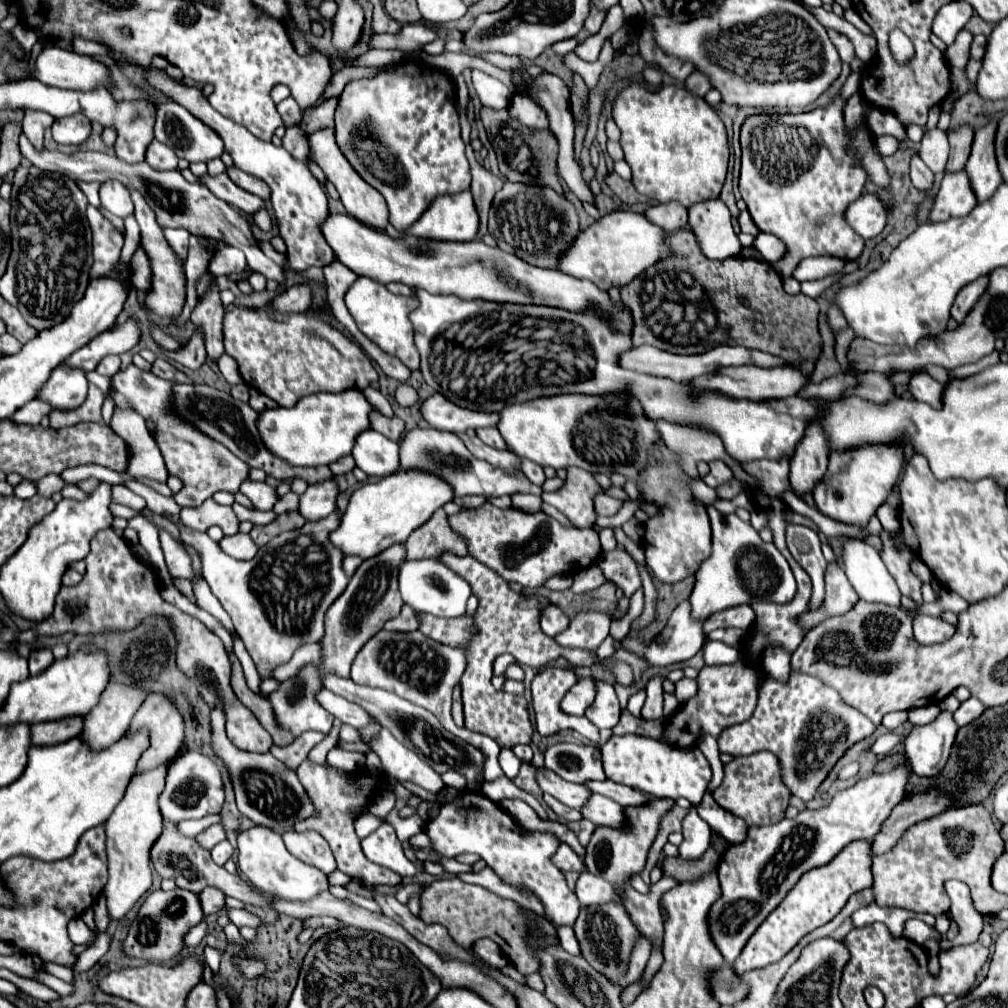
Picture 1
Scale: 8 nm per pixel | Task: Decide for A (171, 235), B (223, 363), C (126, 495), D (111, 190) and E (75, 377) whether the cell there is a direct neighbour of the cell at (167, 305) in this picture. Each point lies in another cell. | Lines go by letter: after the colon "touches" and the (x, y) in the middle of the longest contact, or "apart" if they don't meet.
A: touches (171, 247)
B: apart
C: apart
D: touches (131, 199)
E: apart

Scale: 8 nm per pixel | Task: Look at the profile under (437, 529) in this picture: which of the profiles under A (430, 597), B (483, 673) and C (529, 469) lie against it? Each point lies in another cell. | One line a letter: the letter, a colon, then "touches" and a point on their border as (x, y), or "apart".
A: touches (424, 558)
B: touches (454, 555)
C: apart

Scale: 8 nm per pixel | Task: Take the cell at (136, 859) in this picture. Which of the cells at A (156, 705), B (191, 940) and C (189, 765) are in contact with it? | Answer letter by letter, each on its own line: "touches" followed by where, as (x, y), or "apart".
A: touches (154, 767)
B: apart
C: touches (162, 790)

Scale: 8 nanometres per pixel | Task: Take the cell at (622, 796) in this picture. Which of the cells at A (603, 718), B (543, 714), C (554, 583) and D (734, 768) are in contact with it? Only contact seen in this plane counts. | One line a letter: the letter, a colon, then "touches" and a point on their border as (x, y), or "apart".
A: apart
B: apart
C: apart
D: apart

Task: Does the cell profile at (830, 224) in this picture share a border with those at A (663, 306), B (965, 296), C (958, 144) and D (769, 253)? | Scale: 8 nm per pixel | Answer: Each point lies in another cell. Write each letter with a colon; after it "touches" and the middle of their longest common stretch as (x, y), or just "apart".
A: touches (777, 272)
B: apart
C: apart
D: touches (781, 240)

